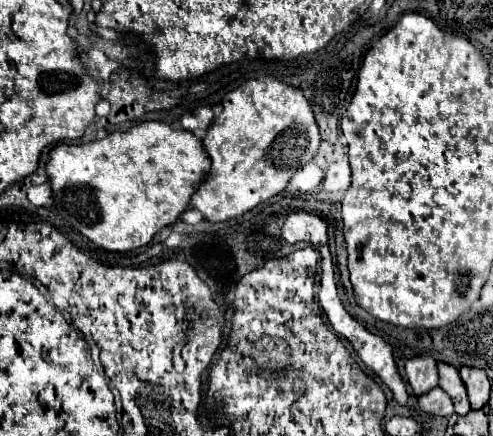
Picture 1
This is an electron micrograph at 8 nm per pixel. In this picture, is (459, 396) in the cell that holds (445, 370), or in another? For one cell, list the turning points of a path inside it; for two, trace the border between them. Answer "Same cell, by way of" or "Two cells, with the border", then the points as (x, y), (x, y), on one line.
Same cell, by way of (453, 383)

